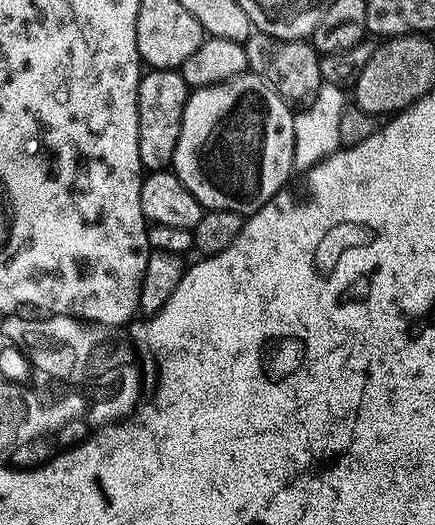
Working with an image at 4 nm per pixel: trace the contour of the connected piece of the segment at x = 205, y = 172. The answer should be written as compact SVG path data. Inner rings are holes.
M246 72L237 78L193 90L183 112L183 128L171 167L177 179L199 200L205 210L226 210L242 216L256 214L271 199L286 189L293 168L293 116L290 103L284 102L258 74Z

